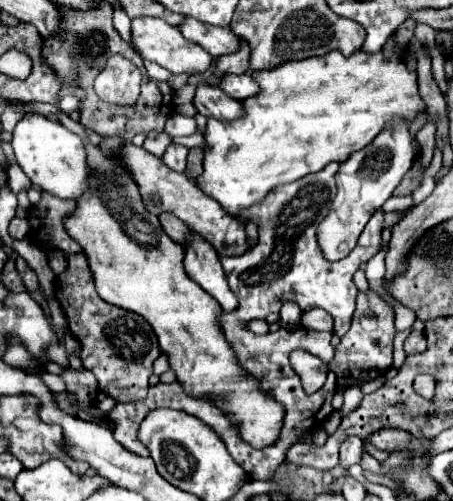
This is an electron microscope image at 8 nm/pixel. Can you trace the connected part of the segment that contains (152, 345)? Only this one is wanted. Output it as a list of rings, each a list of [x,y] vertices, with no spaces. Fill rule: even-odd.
[[[82,253],[66,255],[66,261],[68,265],[64,271],[64,287],[56,287],[54,293],[68,317],[70,333],[82,345],[80,359],[84,369],[92,371],[98,379],[100,391],[114,397],[118,403],[144,401],[150,387],[148,377],[152,375],[152,363],[162,353],[156,333],[142,315],[100,299]]]

